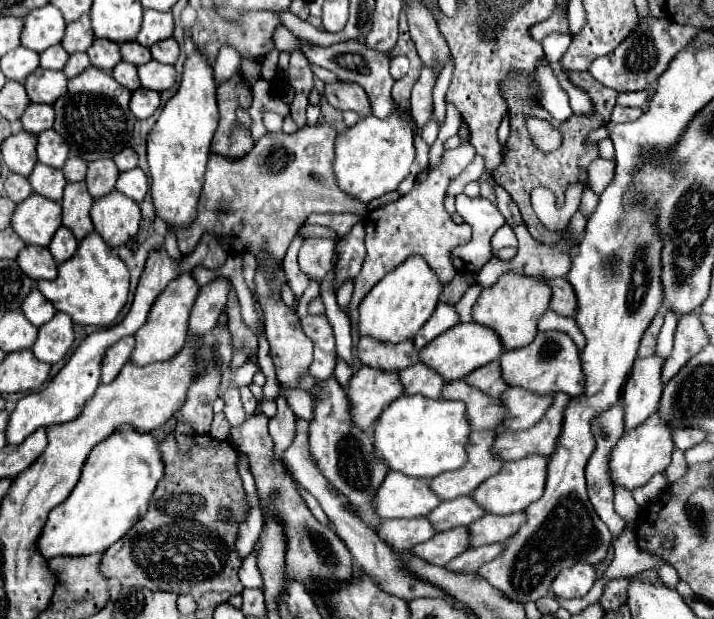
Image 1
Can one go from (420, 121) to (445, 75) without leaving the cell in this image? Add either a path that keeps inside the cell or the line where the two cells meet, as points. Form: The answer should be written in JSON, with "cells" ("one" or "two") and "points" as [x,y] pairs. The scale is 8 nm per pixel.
{"cells":"two","points":[[433,117],[434,99],[432,96],[432,92],[436,83],[436,73]]}

